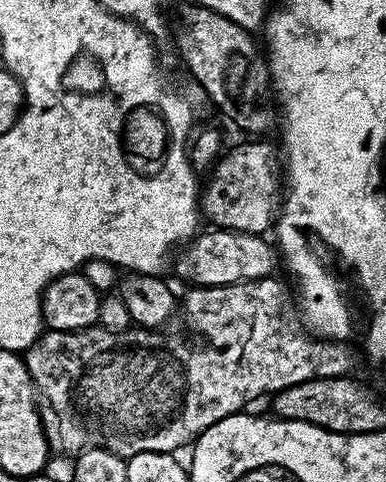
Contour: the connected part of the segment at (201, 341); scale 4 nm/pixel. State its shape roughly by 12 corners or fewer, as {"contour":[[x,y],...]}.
{"contour":[[278,276],[195,287],[191,345],[26,350],[48,448],[175,453],[262,393],[345,377]]}

